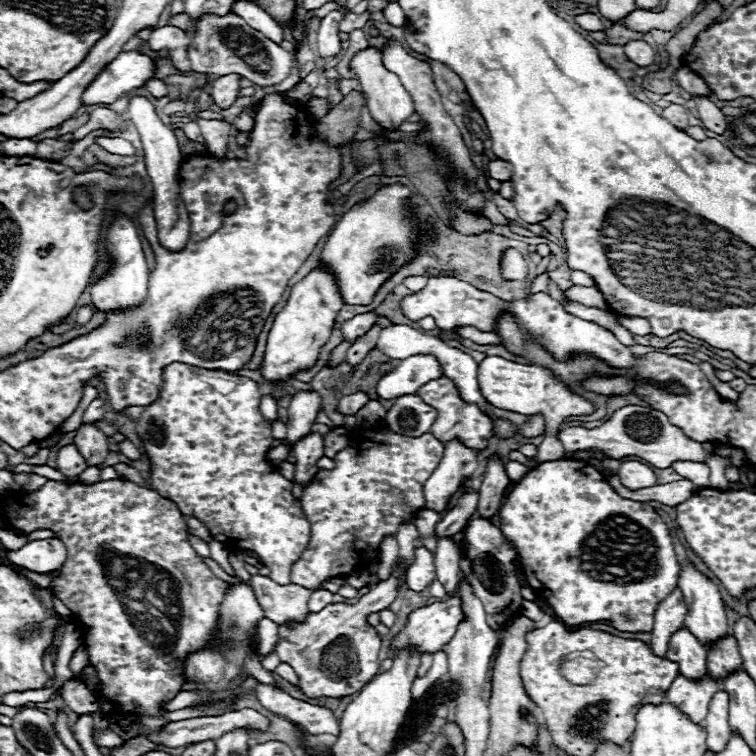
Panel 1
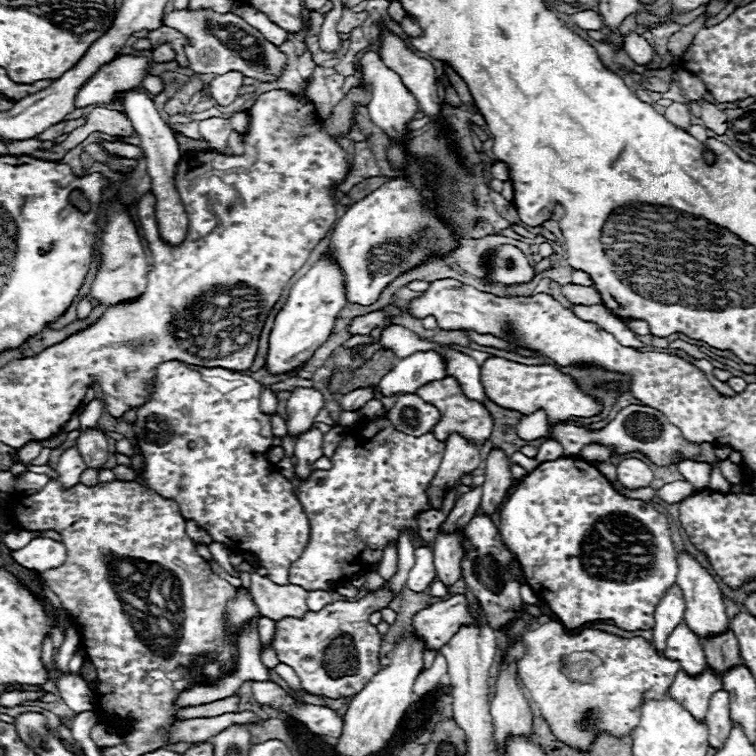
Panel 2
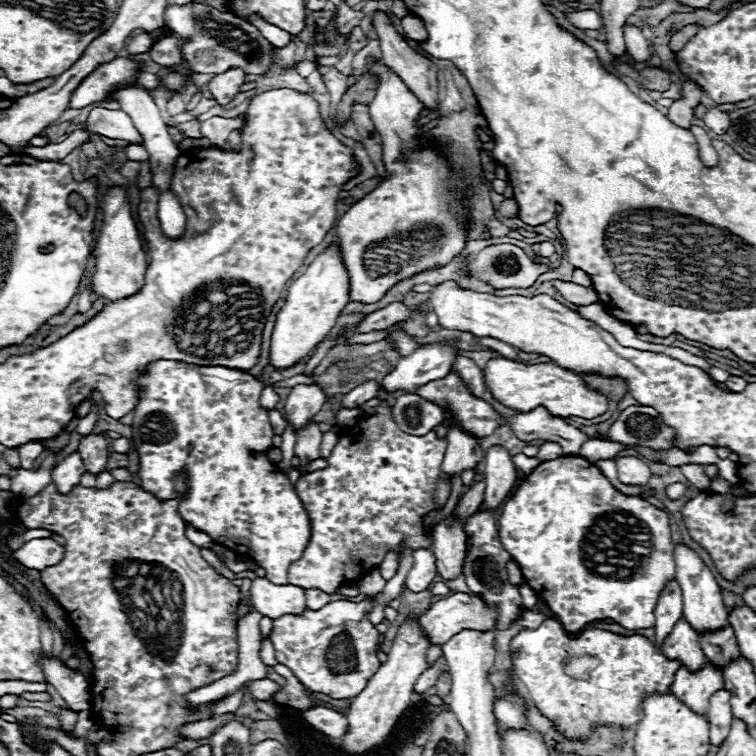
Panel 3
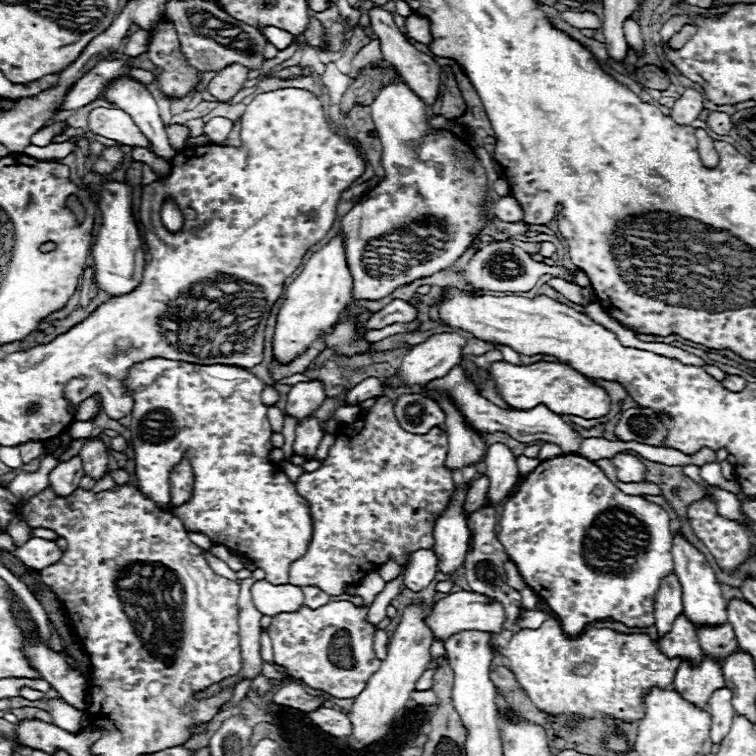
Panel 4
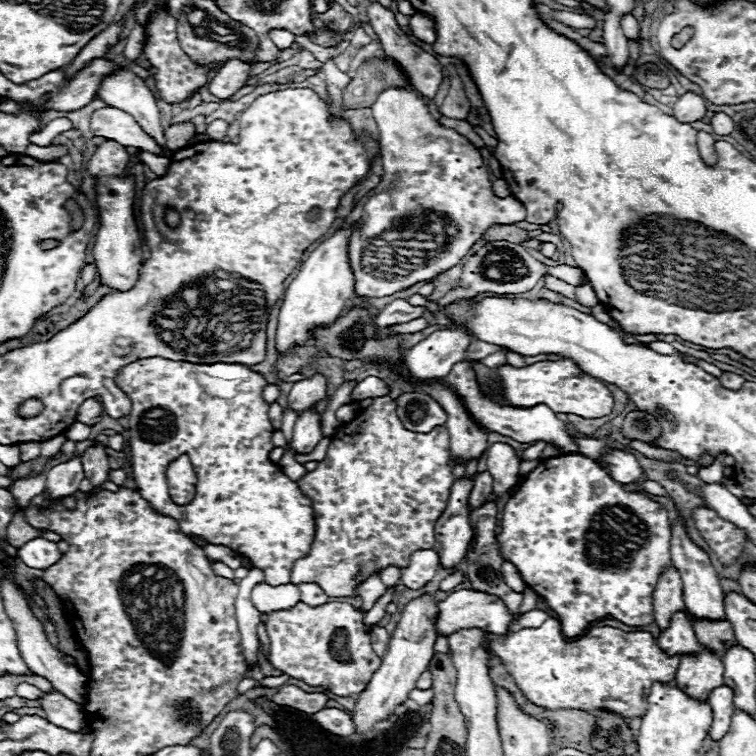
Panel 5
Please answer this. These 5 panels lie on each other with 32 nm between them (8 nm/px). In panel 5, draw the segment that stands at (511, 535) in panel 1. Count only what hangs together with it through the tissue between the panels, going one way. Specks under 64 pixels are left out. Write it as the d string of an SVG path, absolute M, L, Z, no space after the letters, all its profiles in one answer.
M580 454L546 458L526 476L504 504L498 542L524 582L558 614L562 632L570 638L580 636L598 618L614 618L626 626L652 624L652 592L662 572L672 566L668 512L646 494L624 492L606 470Z

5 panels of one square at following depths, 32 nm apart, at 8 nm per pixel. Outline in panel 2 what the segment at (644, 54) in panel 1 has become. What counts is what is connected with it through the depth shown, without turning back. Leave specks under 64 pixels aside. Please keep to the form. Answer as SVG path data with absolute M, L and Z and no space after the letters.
M630 34L624 42L624 52L636 62L636 64L648 64L654 58L654 50L652 46L638 34Z

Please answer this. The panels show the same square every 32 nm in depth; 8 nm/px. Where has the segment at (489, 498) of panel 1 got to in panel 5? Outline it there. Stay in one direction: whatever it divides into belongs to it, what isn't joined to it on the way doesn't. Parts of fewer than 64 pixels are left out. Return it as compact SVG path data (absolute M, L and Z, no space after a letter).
M502 442L492 444L486 450L486 468L492 476L492 496L494 500L502 498L508 490L512 490L518 482L520 476L520 456L516 456L516 452Z

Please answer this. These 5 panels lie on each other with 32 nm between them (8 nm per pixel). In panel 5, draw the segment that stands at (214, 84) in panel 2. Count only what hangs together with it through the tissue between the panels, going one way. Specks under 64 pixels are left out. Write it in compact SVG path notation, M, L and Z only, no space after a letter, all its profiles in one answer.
M232 60L216 72L216 76L208 84L208 90L216 98L222 98L222 100L232 98L244 86L244 82L248 80L248 74L250 74L250 66L246 66L244 62Z

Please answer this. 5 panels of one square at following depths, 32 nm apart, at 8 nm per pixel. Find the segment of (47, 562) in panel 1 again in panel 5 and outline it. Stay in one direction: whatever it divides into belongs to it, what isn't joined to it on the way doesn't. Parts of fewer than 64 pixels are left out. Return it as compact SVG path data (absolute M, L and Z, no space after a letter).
M34 538L18 548L18 558L26 566L38 568L38 570L44 570L44 568L56 564L60 560L60 556L62 554L60 554L56 542L50 542L46 538Z

